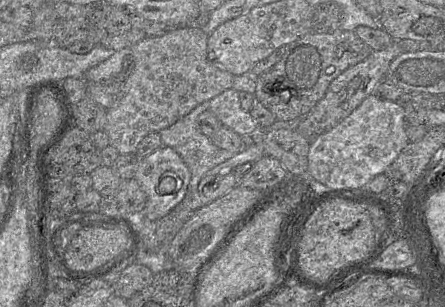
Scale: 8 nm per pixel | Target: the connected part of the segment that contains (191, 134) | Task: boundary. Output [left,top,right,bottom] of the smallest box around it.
[159,102,238,193]

